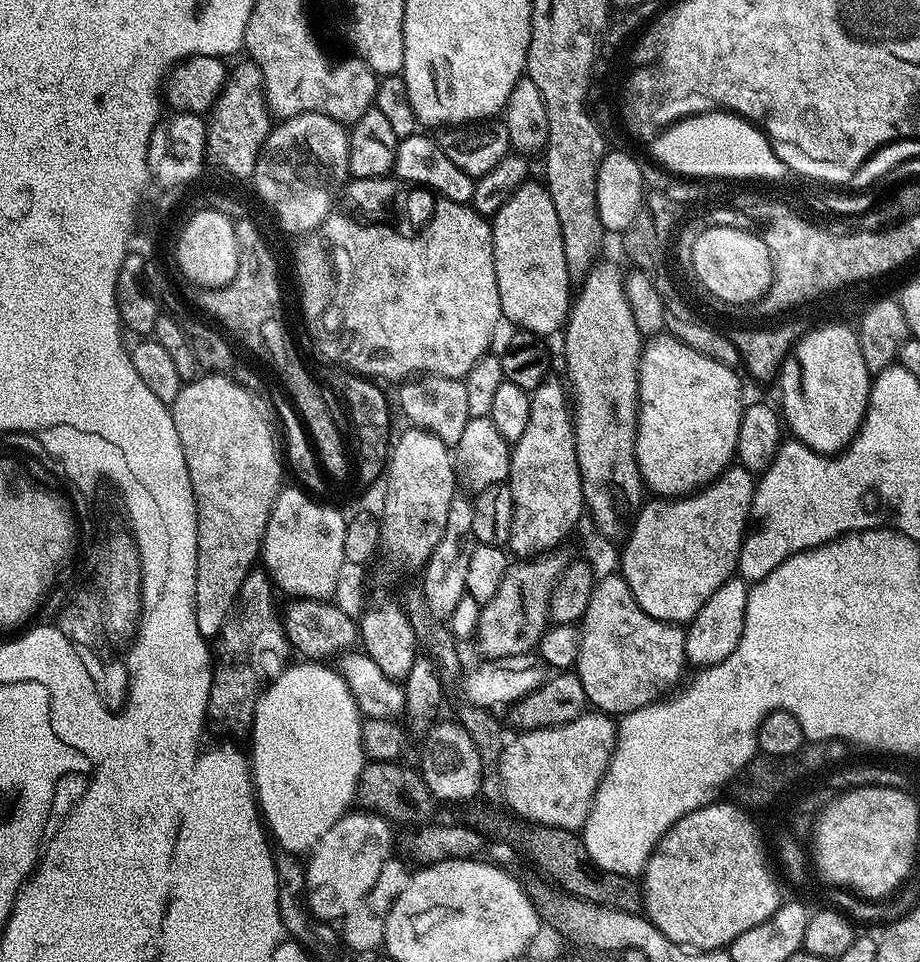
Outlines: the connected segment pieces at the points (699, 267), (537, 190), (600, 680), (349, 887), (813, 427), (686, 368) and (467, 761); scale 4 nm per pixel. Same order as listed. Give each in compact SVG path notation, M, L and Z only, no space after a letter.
M716 227L698 234L692 246L691 275L699 283L708 284L713 292L728 297L728 300L745 300L755 296L764 284L771 282L772 266L763 239L748 231Z
M525 182L518 190L514 190L512 197L506 202L506 206L502 206L502 210L498 210L496 215L491 217L492 226L492 245L494 246L494 274L498 282L498 298L500 299L500 315L505 321L508 320L517 329L525 332L532 332L535 336L548 338L551 332L559 333L563 329L568 319L568 309L574 299L574 277L569 274L566 266L566 250L562 250L562 226L558 226L558 213L554 211L554 202L550 202L550 194L547 187L543 183L532 184L533 182Z
M601 575L596 581L594 594L590 596L590 606L586 608L580 628L580 654L574 671L580 677L582 690L586 690L589 705L619 718L647 704L657 703L667 693L664 692L667 688L675 689L681 683L680 675L686 669L688 655L685 629L681 625L670 624L667 620L659 620L646 614L646 610L638 606L623 575L615 575Z
M367 810L349 811L341 820L334 822L334 826L330 826L307 857L304 869L307 909L316 920L343 921L344 915L354 910L366 894L370 894L370 886L378 882L382 866L393 859L392 831L394 828L389 821Z
M824 324L805 331L780 366L779 380L782 420L795 439L825 454L842 452L851 444L864 421L868 391L872 389L855 327Z
M671 334L653 336L640 354L640 421L636 427L636 461L640 476L657 497L679 498L711 484L733 463L738 426L746 407L740 401L740 380L733 369L706 358Z
M458 722L436 724L429 730L428 737L424 740L424 753L420 756L418 771L437 801L449 800L452 804L460 804L463 800L477 799L480 796L484 764L478 758L478 750L470 734L466 734Z

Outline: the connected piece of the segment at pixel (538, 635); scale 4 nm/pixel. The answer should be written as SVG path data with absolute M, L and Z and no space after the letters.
M560 550L542 552L538 556L509 563L502 586L498 586L498 594L480 609L480 625L476 635L485 657L527 656L539 645L550 627L548 608L565 567L566 559Z

